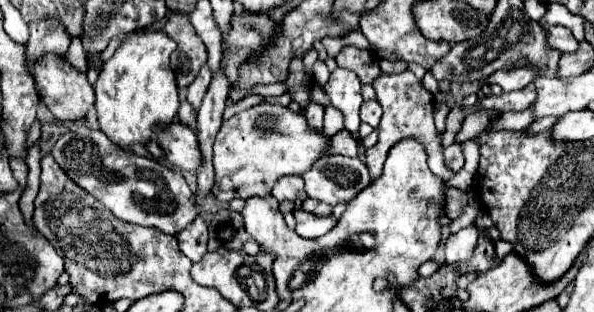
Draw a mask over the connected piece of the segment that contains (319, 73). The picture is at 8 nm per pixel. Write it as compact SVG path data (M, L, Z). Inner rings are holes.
M317 61L313 65L313 81L319 83L319 85L323 85L323 83L327 83L327 79L329 79L329 69L325 67L325 63Z

